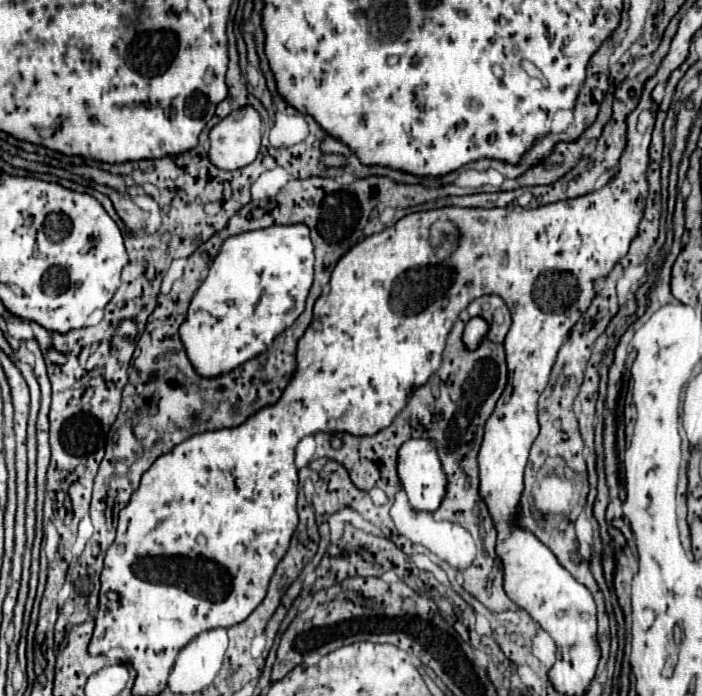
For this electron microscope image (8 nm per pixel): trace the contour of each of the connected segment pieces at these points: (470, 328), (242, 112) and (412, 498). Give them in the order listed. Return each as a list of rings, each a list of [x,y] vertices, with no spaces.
[[[471,318],[465,326],[465,334],[463,334],[463,342],[469,350],[475,350],[479,346],[479,342],[483,340],[483,334],[487,334],[487,322],[483,322],[483,318]]]
[[[253,106],[233,110],[209,132],[209,160],[221,170],[237,170],[251,164],[259,154],[259,146],[261,146],[261,116]]]
[[[409,440],[399,450],[399,478],[409,496],[409,502],[417,510],[433,512],[443,502],[443,490],[447,480],[443,478],[441,462],[433,442]]]

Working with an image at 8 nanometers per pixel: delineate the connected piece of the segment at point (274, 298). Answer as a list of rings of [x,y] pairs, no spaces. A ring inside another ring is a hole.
[[[303,224],[269,226],[229,236],[179,328],[187,358],[197,374],[217,378],[265,352],[271,336],[275,340],[303,312],[313,284],[313,260],[313,244]]]

